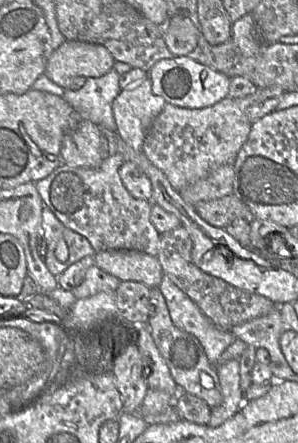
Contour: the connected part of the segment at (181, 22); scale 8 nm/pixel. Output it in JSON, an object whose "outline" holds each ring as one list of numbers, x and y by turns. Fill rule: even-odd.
{"outline":[[174,17,163,34,164,41,175,57,184,57,198,43,199,30,188,17]]}

